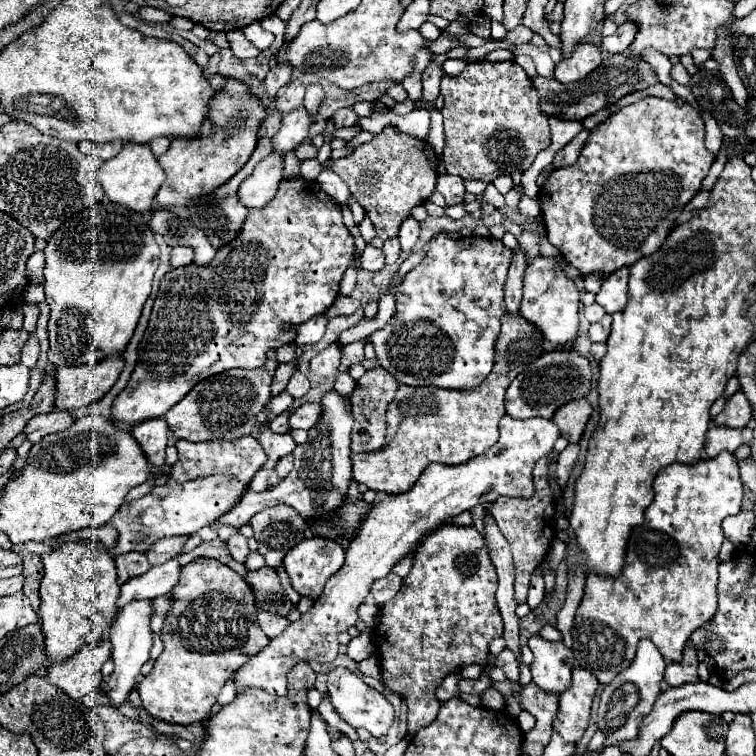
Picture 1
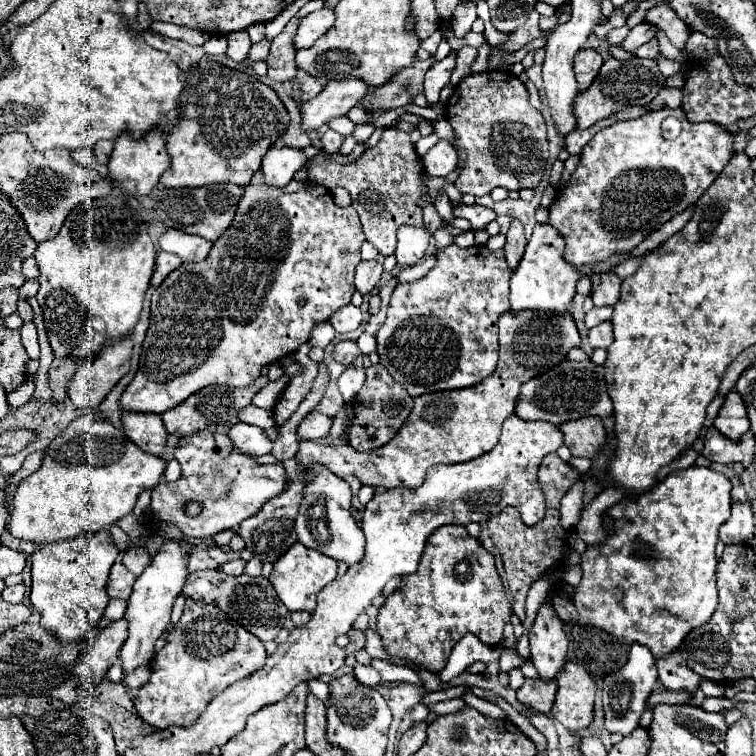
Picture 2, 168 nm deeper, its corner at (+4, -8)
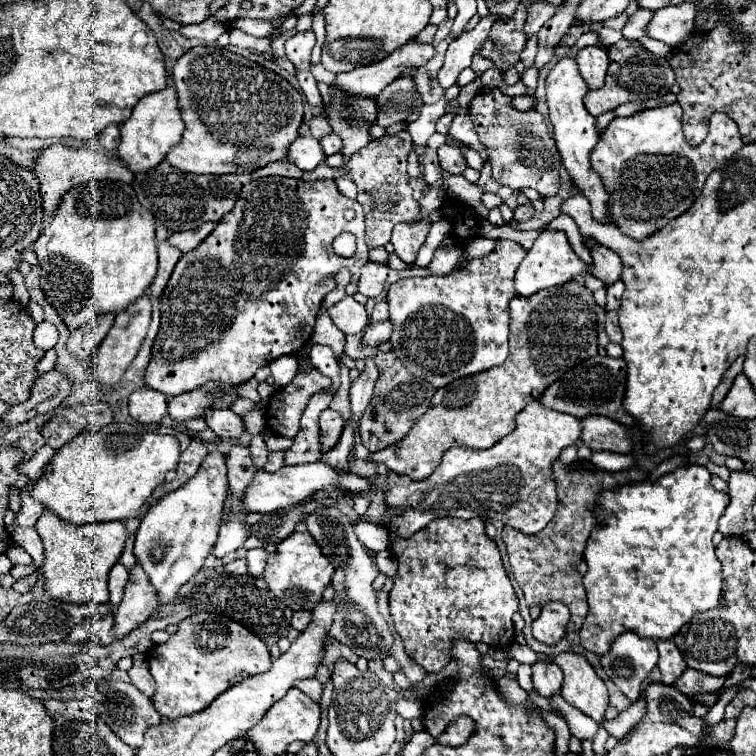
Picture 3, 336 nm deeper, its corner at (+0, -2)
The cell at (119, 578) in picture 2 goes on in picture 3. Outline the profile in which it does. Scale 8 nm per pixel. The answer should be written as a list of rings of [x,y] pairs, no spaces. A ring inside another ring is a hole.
[[[117,563],[111,573],[109,573],[109,607],[115,611],[121,603],[121,597],[123,597],[123,589],[127,585],[127,569]]]

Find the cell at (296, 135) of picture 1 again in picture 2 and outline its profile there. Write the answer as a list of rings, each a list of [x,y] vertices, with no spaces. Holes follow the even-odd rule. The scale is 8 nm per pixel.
[[[359,79],[329,81],[315,99],[301,105],[301,131],[315,131],[331,119],[347,115],[367,89],[369,87]]]

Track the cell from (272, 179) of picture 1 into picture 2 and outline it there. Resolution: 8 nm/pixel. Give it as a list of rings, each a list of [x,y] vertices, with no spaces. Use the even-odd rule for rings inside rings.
[[[271,147],[261,163],[263,183],[273,187],[285,187],[293,179],[293,173],[303,167],[303,163],[305,163],[305,155],[301,149]]]

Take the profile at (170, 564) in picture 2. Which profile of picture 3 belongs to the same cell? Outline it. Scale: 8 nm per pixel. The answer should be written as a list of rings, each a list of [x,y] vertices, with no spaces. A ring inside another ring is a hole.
[[[211,451],[193,479],[181,485],[177,491],[163,495],[141,517],[139,531],[135,535],[133,553],[137,563],[149,575],[151,585],[159,593],[159,605],[165,605],[177,597],[177,591],[203,567],[203,561],[211,553],[221,523],[221,513],[227,497],[227,469],[225,455]]]

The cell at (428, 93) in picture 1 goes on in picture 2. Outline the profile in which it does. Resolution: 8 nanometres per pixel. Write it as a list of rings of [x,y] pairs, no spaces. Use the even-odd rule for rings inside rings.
[[[451,51],[443,61],[435,63],[425,75],[425,99],[427,103],[439,101],[439,91],[449,83],[449,75],[455,67],[455,51]]]

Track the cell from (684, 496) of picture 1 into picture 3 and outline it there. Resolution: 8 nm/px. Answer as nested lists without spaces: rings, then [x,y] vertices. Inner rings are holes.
[[[685,465],[685,467],[677,467],[665,475],[661,475],[655,481],[637,481],[637,483],[623,483],[617,489],[609,489],[609,491],[601,491],[601,495],[597,495],[597,503],[593,505],[593,515],[597,519],[593,531],[589,533],[587,539],[587,547],[585,547],[585,563],[589,567],[589,571],[583,577],[583,585],[587,591],[587,603],[589,603],[589,613],[587,619],[583,621],[583,627],[579,631],[581,635],[581,645],[595,653],[595,655],[603,655],[609,651],[613,639],[625,631],[635,631],[639,637],[651,637],[651,639],[671,639],[695,613],[705,611],[705,609],[713,609],[719,605],[721,599],[721,591],[723,591],[723,581],[721,581],[721,563],[715,557],[715,547],[713,547],[713,533],[717,531],[717,523],[719,517],[723,515],[725,507],[729,503],[729,495],[721,493],[717,489],[713,489],[711,485],[711,475],[705,467],[701,465]]]

